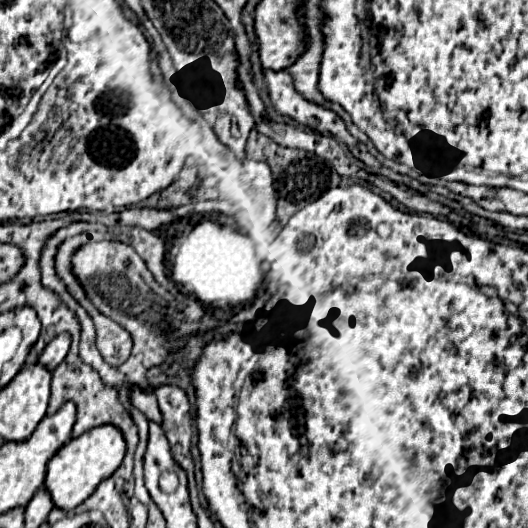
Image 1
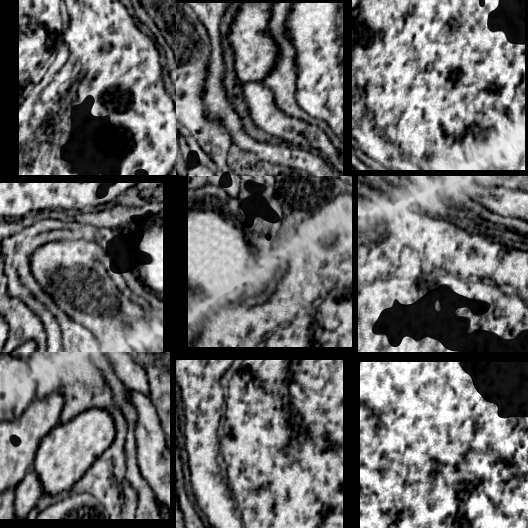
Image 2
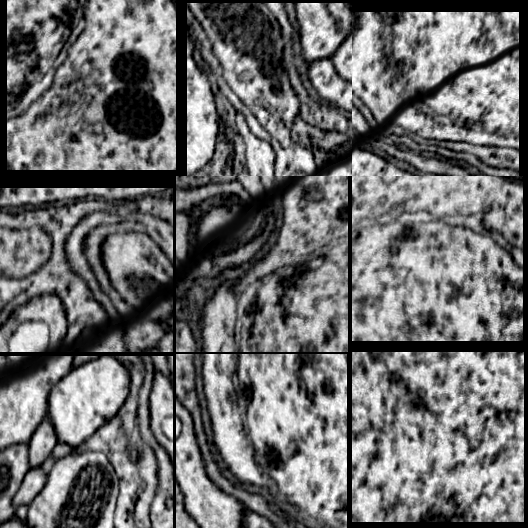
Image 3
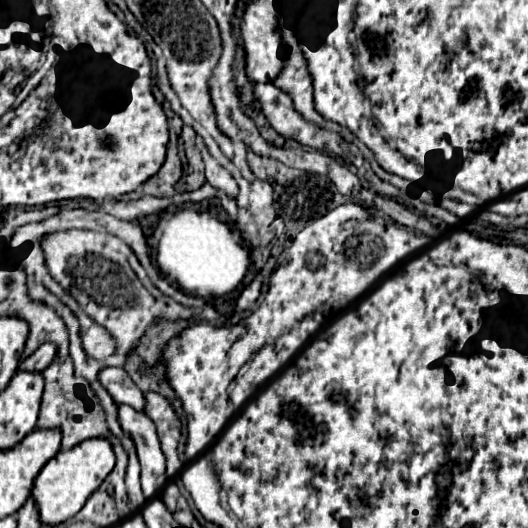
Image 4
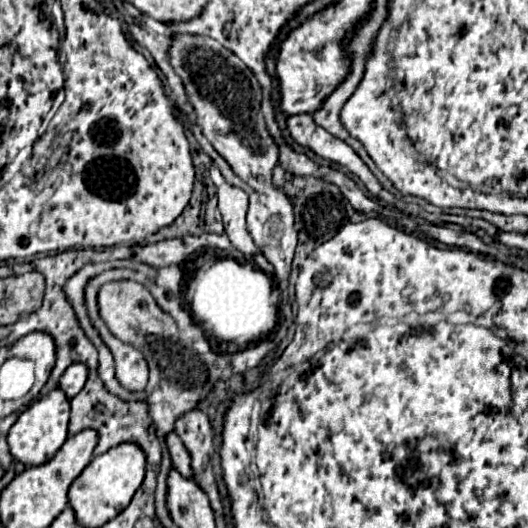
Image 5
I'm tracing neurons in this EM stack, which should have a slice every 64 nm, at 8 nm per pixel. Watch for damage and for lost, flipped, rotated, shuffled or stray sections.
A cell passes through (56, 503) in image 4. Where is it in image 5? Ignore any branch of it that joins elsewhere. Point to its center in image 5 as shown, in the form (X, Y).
(108, 483)

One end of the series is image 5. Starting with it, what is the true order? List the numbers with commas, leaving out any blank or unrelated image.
5, 3, 1, 2, 4

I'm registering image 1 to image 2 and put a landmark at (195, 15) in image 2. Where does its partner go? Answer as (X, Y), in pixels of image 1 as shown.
(208, 1)

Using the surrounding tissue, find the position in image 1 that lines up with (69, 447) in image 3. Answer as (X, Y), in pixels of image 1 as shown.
(71, 507)

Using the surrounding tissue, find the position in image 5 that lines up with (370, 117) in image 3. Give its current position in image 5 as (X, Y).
(361, 157)

